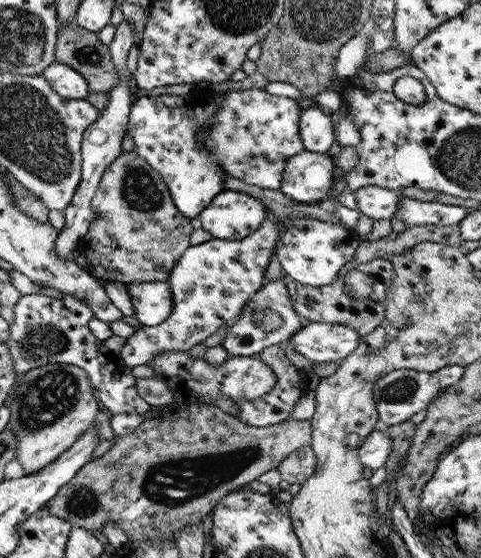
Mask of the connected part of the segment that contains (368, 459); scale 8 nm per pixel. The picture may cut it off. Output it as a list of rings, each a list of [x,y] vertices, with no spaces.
[[[378,426],[365,436],[359,446],[357,457],[362,467],[369,467],[375,471],[386,462],[390,454],[392,443],[385,429]]]

